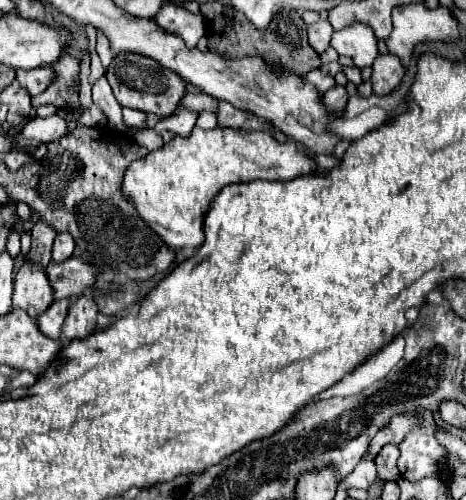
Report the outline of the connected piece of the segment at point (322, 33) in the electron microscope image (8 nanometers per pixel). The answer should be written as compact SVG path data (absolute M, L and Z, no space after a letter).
M319 21L315 25L309 25L307 27L309 31L309 41L311 41L311 47L317 51L317 53L323 53L329 43L331 43L331 35L333 35L333 27L329 21Z

